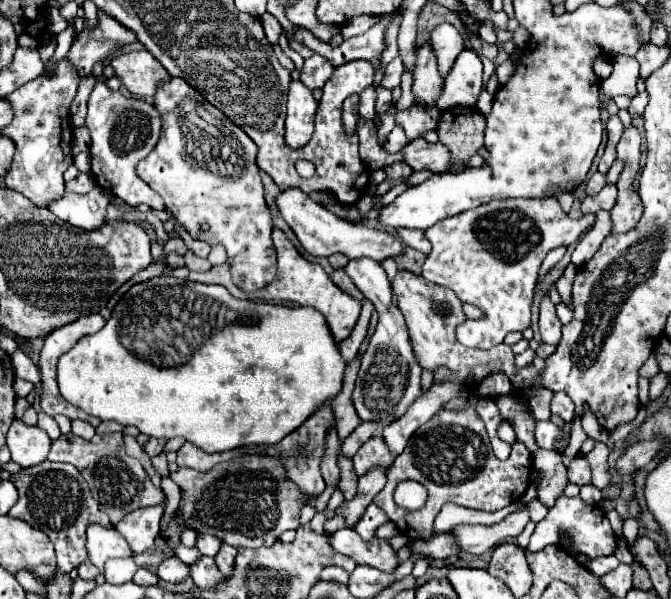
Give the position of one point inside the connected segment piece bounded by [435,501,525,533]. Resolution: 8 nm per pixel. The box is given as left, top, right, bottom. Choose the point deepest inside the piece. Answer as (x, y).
(451, 514)

